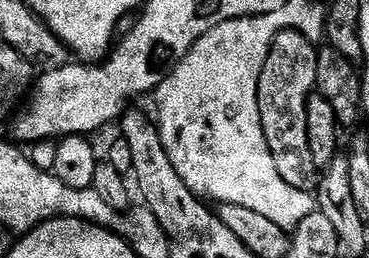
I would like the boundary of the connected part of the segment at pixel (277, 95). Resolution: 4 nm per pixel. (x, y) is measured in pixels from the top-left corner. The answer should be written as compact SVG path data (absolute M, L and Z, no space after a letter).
M283 29L268 51L258 79L258 111L270 155L274 155L274 167L278 167L278 175L282 175L290 187L298 187L303 193L312 193L318 180L306 135L306 103L317 88L317 50L317 46L298 31Z

